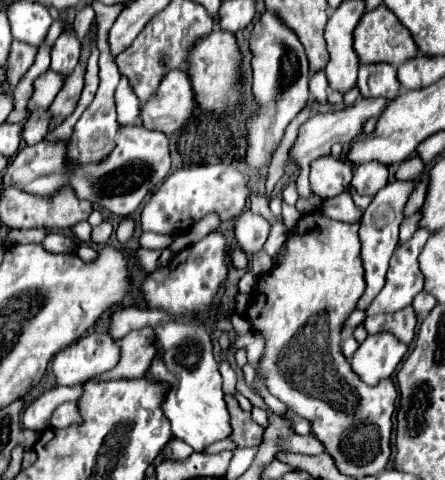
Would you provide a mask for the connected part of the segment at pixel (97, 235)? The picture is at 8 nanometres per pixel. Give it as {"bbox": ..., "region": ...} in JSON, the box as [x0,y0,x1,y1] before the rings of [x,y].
{"bbox":[91,220,112,244],"region":[[[105,220],[99,226],[92,229],[91,241],[97,244],[106,244],[112,232],[112,224],[108,220]]]}

